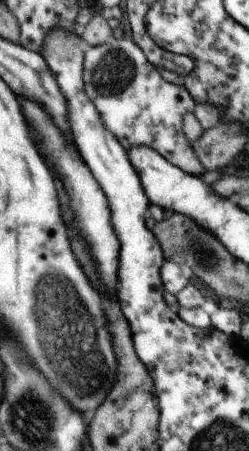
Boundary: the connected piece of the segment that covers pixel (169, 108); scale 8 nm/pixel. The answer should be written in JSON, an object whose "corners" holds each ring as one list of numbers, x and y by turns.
{"corners":[[114,39,106,45,88,47,84,83,90,101,102,117,102,125,118,139,126,153,132,147,150,147,192,177,204,173,202,161,198,161,180,129,182,117,194,109,194,97,184,85,164,81,134,39]]}

